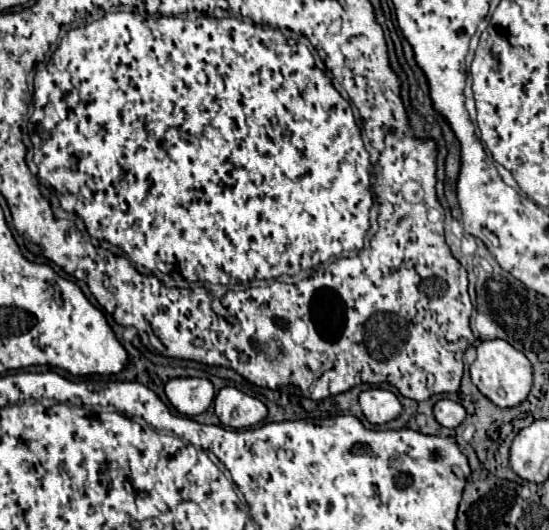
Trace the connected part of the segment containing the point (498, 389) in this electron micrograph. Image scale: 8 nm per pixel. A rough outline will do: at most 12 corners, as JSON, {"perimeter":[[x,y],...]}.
{"perimeter":[[503,339],[483,341],[469,371],[499,407],[533,383],[529,359]]}

